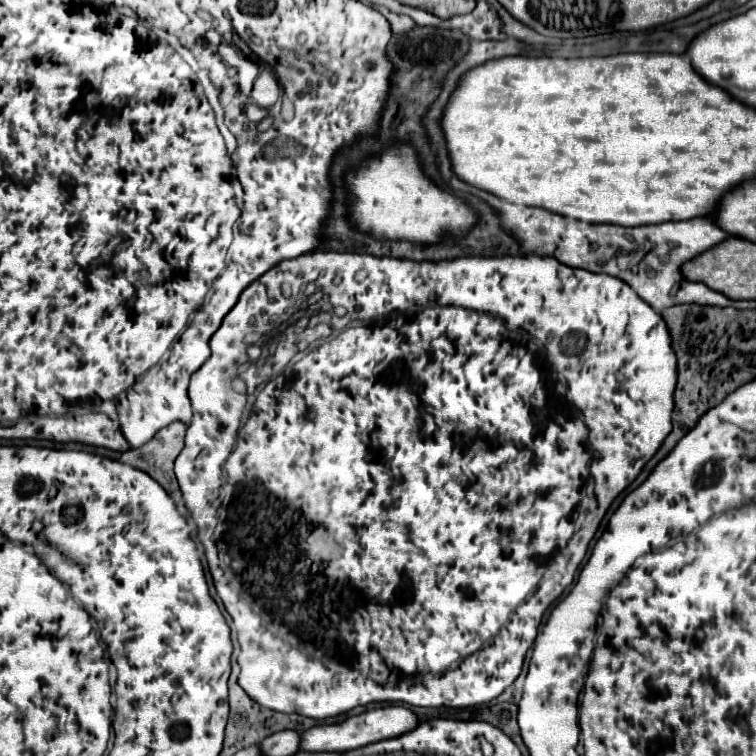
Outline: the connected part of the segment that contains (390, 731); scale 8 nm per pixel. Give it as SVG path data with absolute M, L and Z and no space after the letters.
M390 705L390 707L380 707L380 709L368 709L362 715L354 715L350 719L346 719L344 723L336 723L336 725L316 725L312 729L308 729L302 735L302 751L336 751L336 753L344 753L350 749L358 749L382 739L392 739L392 737L400 737L412 729L418 727L418 719L416 715L400 705Z

